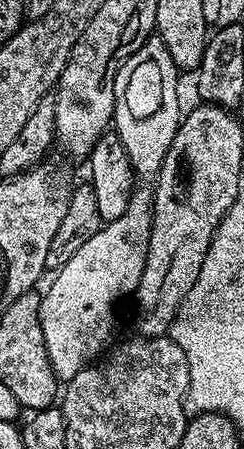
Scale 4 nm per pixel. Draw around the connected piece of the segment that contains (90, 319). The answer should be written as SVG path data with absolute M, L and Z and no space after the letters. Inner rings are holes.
M152 35L127 61L118 68L114 80L114 120L113 132L118 134L120 143L124 143L124 151L134 168L134 176L138 182L134 186L128 208L120 219L108 221L102 229L92 235L80 250L72 255L68 263L53 274L54 282L47 287L42 299L42 330L44 331L44 347L48 351L48 359L59 382L66 383L74 378L80 370L99 358L109 346L108 341L114 331L116 317L115 302L133 294L139 285L140 276L147 261L148 239L152 231L152 210L154 208L154 182L164 163L164 155L168 155L168 147L172 147L172 139L176 139L176 131L180 120L178 113L178 77L180 71L176 63L172 63L172 55L168 55L168 47L157 35Z

